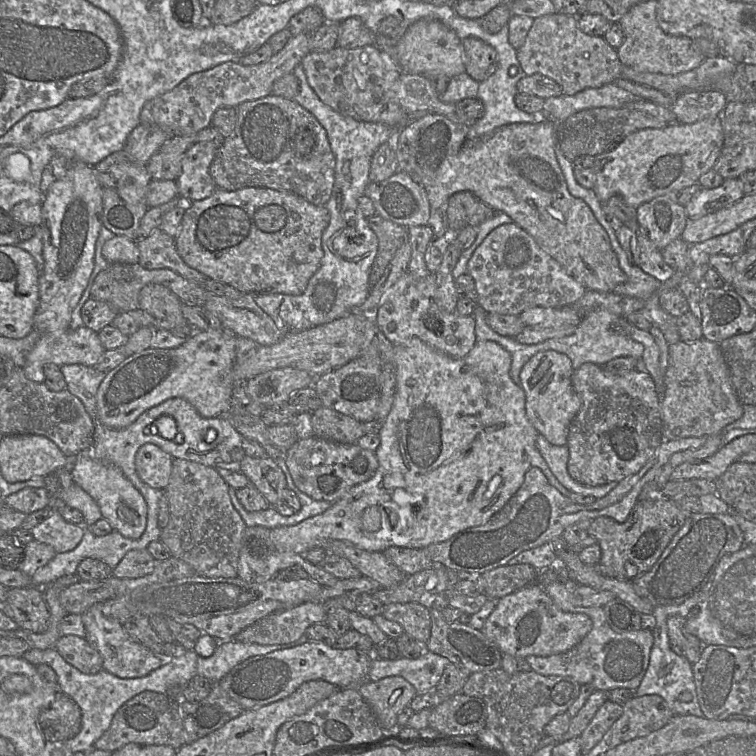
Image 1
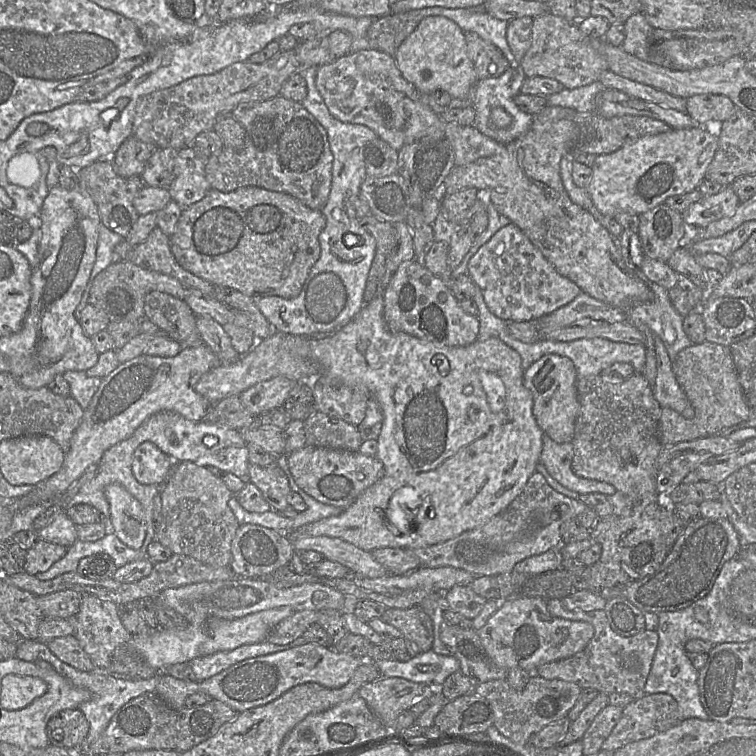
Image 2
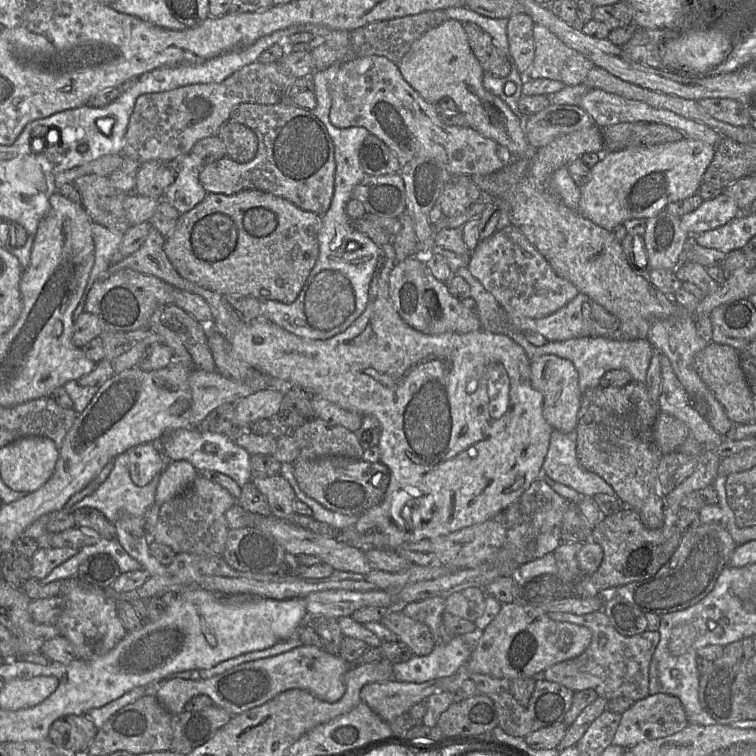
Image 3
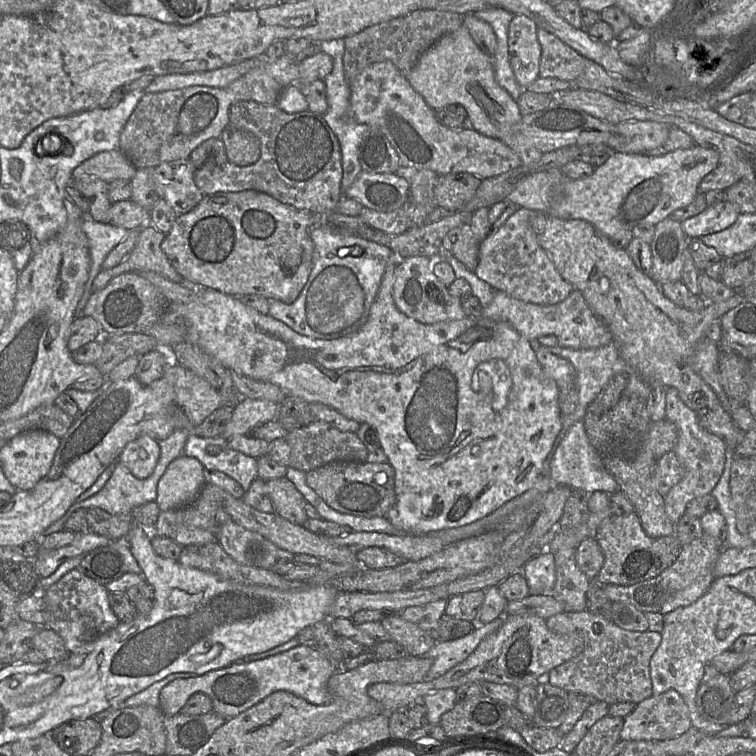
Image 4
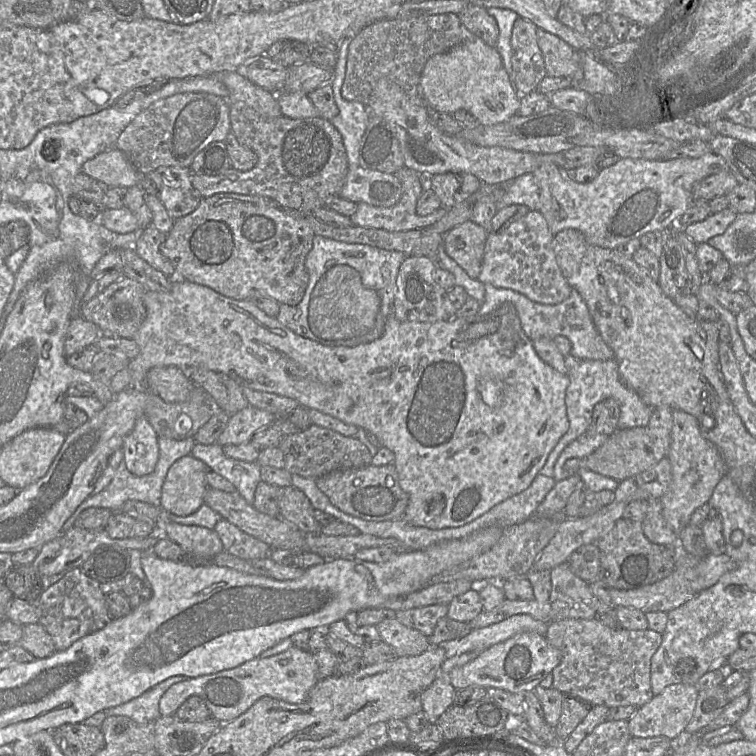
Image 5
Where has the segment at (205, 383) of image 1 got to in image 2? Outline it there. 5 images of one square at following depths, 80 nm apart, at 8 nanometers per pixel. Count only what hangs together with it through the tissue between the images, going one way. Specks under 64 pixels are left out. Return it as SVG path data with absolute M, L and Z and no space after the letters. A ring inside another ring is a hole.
M203 343L185 347L174 357L142 354L119 364L103 378L90 405L84 410L61 469L29 494L11 501L11 508L24 509L66 492L86 471L98 465L106 450L129 438L142 423L158 412L176 412L194 422L205 420L212 405L197 393L195 386L202 375L219 364L217 356Z

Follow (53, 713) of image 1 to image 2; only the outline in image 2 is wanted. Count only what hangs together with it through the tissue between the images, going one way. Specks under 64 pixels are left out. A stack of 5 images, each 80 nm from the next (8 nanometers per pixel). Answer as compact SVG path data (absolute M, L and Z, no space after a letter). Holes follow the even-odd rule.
M78 708L62 710L50 718L46 731L50 744L77 754L82 752L80 749L89 732L89 722Z

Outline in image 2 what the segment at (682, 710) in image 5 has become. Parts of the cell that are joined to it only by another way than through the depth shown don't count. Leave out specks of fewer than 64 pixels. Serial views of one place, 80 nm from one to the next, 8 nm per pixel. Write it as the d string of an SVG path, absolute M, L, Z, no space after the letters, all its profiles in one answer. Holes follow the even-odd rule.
M666 693L646 694L623 708L619 722L602 745L604 751L650 738L678 725L683 716L676 699Z

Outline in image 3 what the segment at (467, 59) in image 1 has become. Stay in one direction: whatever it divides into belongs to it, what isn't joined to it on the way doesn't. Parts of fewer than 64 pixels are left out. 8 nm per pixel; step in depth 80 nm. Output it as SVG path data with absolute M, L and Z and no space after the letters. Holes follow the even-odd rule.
M463 23L470 48L478 59L484 72L491 72L497 77L506 77L511 64L494 45L492 37L474 23Z

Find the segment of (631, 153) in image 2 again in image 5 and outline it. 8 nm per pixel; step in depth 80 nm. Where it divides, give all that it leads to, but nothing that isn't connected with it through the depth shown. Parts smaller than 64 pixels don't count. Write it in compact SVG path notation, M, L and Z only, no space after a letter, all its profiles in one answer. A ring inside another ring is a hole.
M710 151L698 158L670 160L620 158L615 164L600 169L592 181L585 183L569 179L561 168L547 160L543 160L533 174L539 186L539 211L545 217L553 235L564 229L575 229L592 245L617 249L632 239L639 239L645 233L665 232L677 227L678 219L694 201L693 188L696 183L707 176L727 171L729 167L725 159Z

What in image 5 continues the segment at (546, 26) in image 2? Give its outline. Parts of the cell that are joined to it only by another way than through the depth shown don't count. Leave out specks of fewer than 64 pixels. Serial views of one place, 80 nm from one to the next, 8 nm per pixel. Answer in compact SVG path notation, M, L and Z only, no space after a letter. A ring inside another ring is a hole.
M540 28L537 29L537 41L544 56L547 76L571 78L578 69L578 51Z

